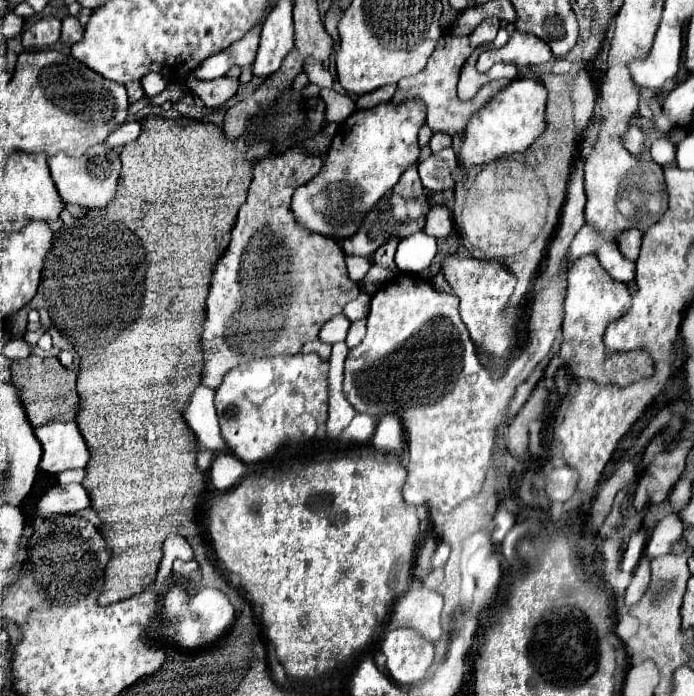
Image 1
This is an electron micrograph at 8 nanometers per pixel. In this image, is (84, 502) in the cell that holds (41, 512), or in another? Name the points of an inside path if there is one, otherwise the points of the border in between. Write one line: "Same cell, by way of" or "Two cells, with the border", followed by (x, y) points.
Same cell, by way of (62, 506)

